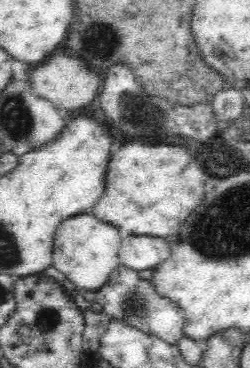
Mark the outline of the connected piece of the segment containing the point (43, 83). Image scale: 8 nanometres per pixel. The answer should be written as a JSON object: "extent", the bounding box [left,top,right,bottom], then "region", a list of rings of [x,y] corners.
{"extent":[29,57,102,111],"region":[[[49,57],[45,65],[35,66],[29,86],[35,97],[50,101],[57,109],[65,111],[87,109],[102,90],[101,79],[95,73],[87,71],[85,63],[79,63],[77,59],[71,57]]]}

